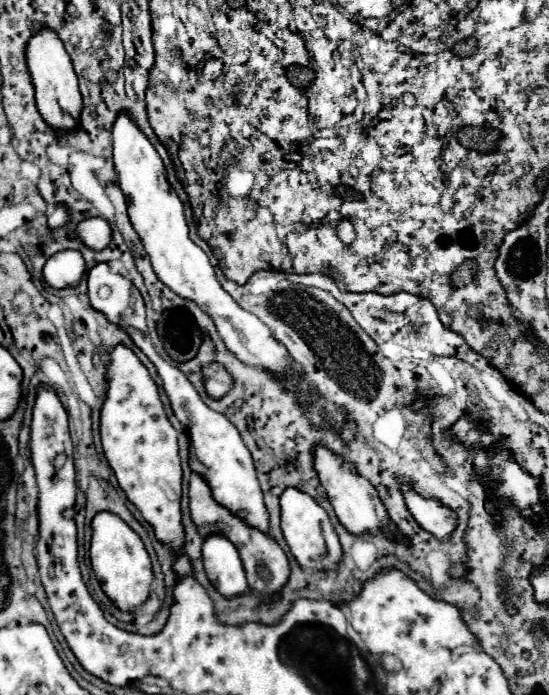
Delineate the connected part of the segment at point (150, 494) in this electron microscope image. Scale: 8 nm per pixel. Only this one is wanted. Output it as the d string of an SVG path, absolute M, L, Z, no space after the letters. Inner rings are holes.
M118 345L110 353L108 393L100 411L100 435L108 463L126 497L140 509L142 517L154 525L156 537L172 551L178 551L184 543L184 527L180 523L182 469L178 435L164 415L156 383L140 359L124 345Z

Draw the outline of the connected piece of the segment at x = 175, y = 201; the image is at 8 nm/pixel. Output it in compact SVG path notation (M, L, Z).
M120 113L114 129L114 167L118 173L120 187L126 195L128 215L142 239L144 251L152 261L152 269L158 279L170 287L182 299L192 299L216 325L220 339L226 349L236 355L242 363L274 373L276 377L286 375L290 369L288 349L272 335L272 331L250 311L244 311L218 283L214 267L208 261L208 255L188 237L188 225L184 219L184 207L176 191L172 191L162 159L158 157L152 143L142 135L142 131L130 121L126 113Z

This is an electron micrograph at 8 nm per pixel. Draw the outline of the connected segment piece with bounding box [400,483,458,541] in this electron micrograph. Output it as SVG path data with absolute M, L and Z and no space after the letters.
M400 483L400 491L416 523L428 533L432 533L436 539L448 541L452 531L458 527L456 511L446 507L440 499L422 497L418 491L414 491L412 483Z

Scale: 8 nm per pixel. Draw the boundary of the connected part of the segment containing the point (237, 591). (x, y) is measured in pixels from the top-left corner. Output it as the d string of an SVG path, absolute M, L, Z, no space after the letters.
M210 535L202 547L204 569L210 583L226 599L236 599L246 593L248 583L236 547L222 535Z

